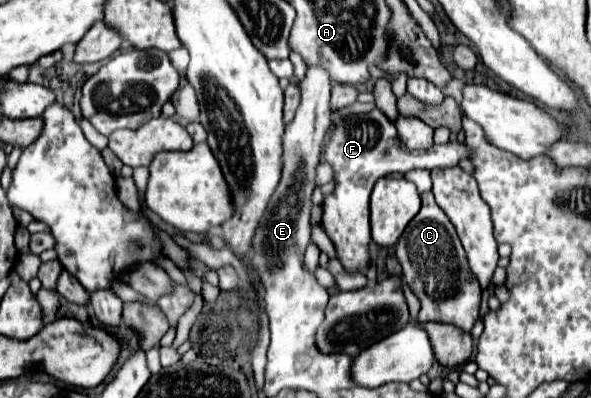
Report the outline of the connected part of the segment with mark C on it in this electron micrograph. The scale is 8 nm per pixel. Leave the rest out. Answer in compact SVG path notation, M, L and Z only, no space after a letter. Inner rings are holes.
M432 192L422 194L422 208L406 226L396 244L396 258L402 264L402 278L408 282L416 298L420 300L420 312L416 322L446 322L470 332L480 310L482 288L468 266L462 242L444 212L436 206Z

